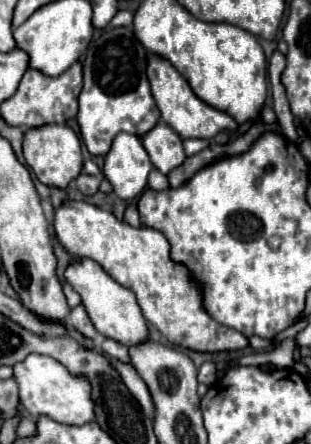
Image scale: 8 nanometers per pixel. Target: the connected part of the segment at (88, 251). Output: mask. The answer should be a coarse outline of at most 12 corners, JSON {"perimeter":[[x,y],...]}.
{"perimeter":[[86,201],[54,211],[66,253],[136,293],[170,343],[248,347],[202,293],[156,229]]}

